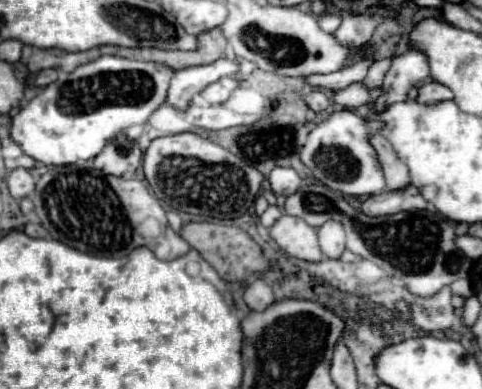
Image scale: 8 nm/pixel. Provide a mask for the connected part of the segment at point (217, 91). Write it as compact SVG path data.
M221 78L213 84L209 84L209 88L205 88L201 94L209 104L223 104L227 102L227 98L233 94L233 90L239 86L239 82L235 78Z

